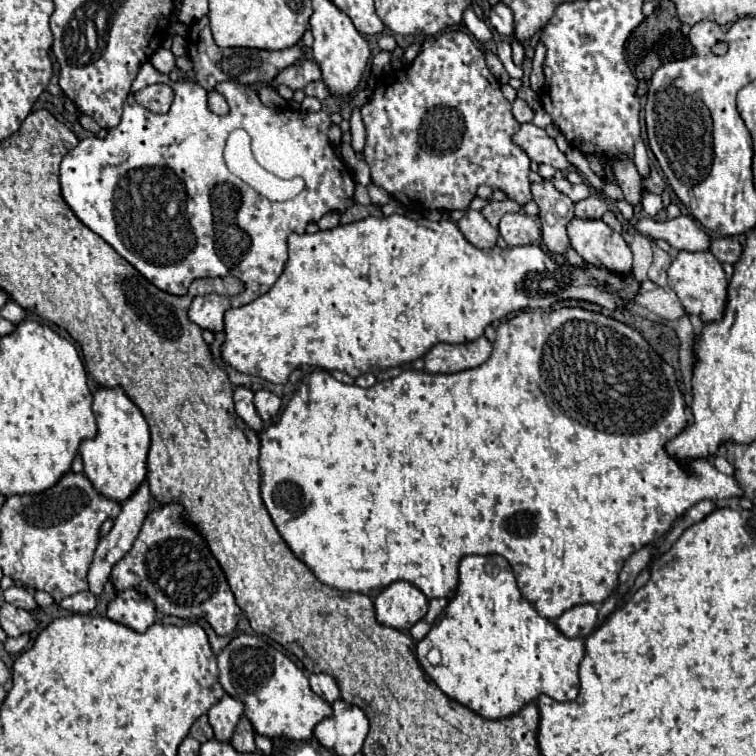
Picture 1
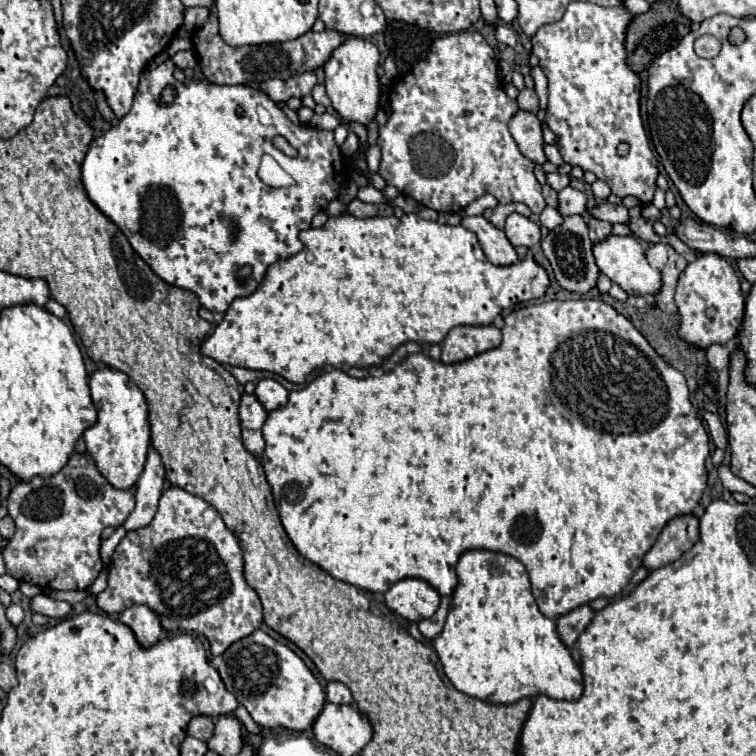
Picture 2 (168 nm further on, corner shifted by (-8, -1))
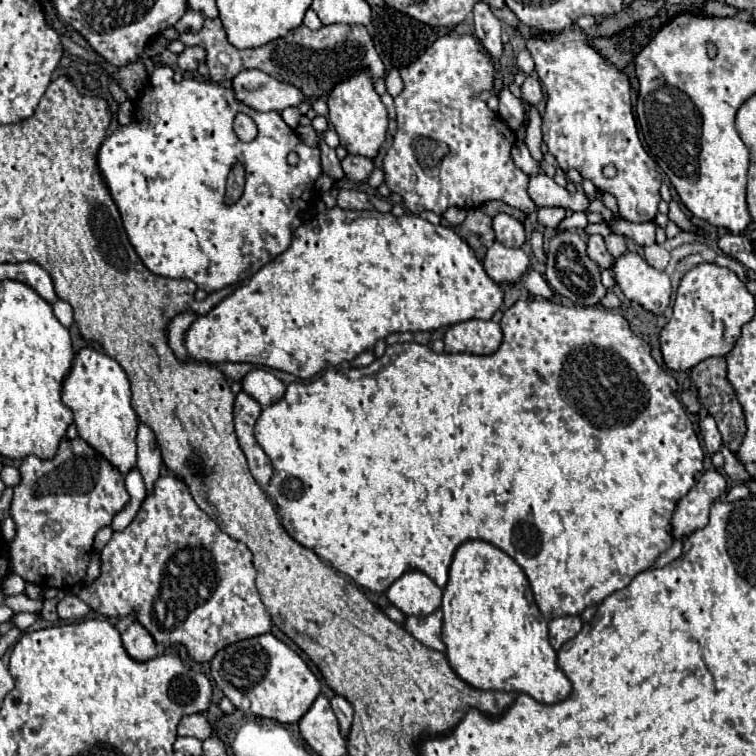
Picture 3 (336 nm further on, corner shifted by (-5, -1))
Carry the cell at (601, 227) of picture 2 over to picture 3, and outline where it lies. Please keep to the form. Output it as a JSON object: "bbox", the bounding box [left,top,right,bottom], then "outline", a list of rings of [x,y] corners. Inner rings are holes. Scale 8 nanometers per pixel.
{"bbox":[587,234,613,268],"outline":[[[593,234],[587,240],[587,254],[601,266],[601,268],[611,268],[613,258],[605,248],[605,238],[601,234]]]}

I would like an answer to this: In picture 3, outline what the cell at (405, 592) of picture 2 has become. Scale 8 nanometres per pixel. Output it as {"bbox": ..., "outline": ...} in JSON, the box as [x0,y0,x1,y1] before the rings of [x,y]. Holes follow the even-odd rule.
{"bbox":[387,572,443,616],"outline":[[[405,572],[399,580],[395,580],[387,598],[393,606],[397,606],[407,616],[427,616],[441,606],[443,590],[423,572]]]}

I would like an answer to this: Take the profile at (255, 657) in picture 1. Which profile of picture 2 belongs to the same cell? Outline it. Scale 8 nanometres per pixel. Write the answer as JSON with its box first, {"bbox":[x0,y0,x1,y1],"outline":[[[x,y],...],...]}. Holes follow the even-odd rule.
{"bbox":[218,630,326,732],"outline":[[[256,630],[254,634],[234,642],[222,654],[218,674],[226,690],[232,692],[238,704],[242,704],[254,722],[264,728],[282,726],[296,732],[306,730],[314,724],[326,702],[326,690],[314,678],[304,660],[264,630]]]}

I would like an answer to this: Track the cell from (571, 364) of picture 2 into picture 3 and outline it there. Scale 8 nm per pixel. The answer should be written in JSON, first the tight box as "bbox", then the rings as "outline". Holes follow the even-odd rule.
{"bbox":[255,300,703,620],"outline":[[[525,300],[525,302],[515,302],[509,310],[505,310],[503,320],[501,320],[501,328],[503,328],[503,344],[497,348],[497,352],[493,352],[489,356],[445,354],[445,352],[443,354],[435,354],[427,346],[421,346],[421,344],[415,344],[415,342],[407,342],[407,344],[387,346],[385,354],[381,358],[377,358],[373,364],[369,364],[367,368],[329,368],[321,378],[317,378],[313,382],[291,382],[287,386],[285,396],[279,402],[267,406],[261,412],[261,416],[259,416],[257,424],[255,424],[255,438],[257,438],[257,442],[261,444],[261,448],[265,450],[265,454],[269,456],[269,460],[273,464],[273,476],[271,476],[269,486],[265,488],[265,492],[267,492],[267,496],[271,500],[275,500],[277,514],[279,514],[281,522],[285,522],[283,526],[289,532],[289,536],[293,540],[297,540],[301,546],[313,550],[321,560],[329,562],[341,574],[347,574],[349,578],[353,578],[361,588],[371,590],[371,592],[385,592],[397,578],[401,578],[409,570],[419,570],[419,572],[427,574],[439,588],[445,588],[449,564],[451,564],[451,558],[453,558],[455,550],[463,542],[479,538],[479,540],[485,540],[485,542],[501,548],[505,554],[509,554],[523,568],[523,572],[529,578],[535,602],[537,602],[537,606],[539,606],[539,610],[541,610],[545,620],[553,620],[553,618],[569,616],[569,614],[581,614],[587,606],[597,606],[599,602],[603,602],[613,592],[623,590],[639,572],[651,568],[655,558],[673,544],[673,538],[669,534],[669,520],[671,520],[671,514],[675,510],[675,504],[695,486],[697,474],[703,470],[703,448],[701,448],[697,432],[695,432],[695,428],[693,428],[683,404],[679,402],[679,398],[675,394],[677,392],[677,380],[651,358],[649,344],[645,340],[637,338],[629,330],[627,320],[621,314],[617,314],[613,310],[607,310],[607,308],[597,308],[597,306],[575,308],[575,306],[559,306],[559,304],[549,302],[549,300]]]}

